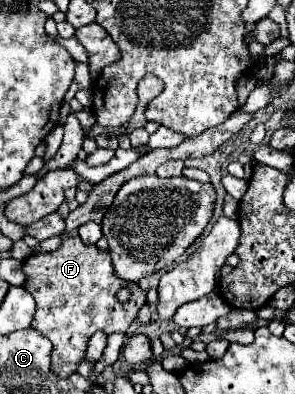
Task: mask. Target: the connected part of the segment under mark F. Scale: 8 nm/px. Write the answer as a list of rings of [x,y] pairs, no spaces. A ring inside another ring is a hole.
[[[78,236],[64,238],[60,248],[54,252],[28,256],[24,260],[24,274],[24,288],[36,300],[32,328],[52,342],[52,366],[62,374],[62,378],[78,370],[78,364],[86,356],[88,340],[96,330],[106,330],[106,334],[126,332],[146,302],[146,294],[136,282],[122,282],[114,274],[108,250],[100,252],[96,246],[84,244]],[[120,288],[128,288],[132,292],[122,304],[116,298]]]

